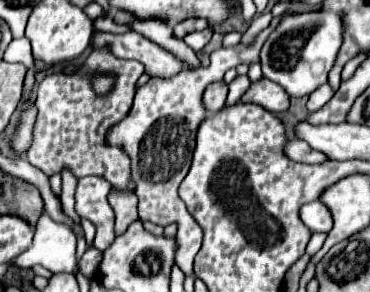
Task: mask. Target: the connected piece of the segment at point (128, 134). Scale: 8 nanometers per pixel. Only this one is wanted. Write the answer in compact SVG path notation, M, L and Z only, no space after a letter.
M273 18L271 26L257 34L257 38L251 44L235 44L231 48L219 48L211 54L211 64L201 66L199 70L181 70L173 78L149 78L147 84L137 88L135 102L127 118L123 118L117 126L109 130L107 142L121 146L131 156L131 178L137 184L135 194L139 196L139 216L143 220L149 220L159 226L167 226L171 222L179 224L177 230L177 266L185 276L195 276L193 272L193 260L201 248L203 242L203 230L189 214L185 202L179 198L177 190L181 180L187 176L191 158L193 158L193 146L197 136L197 126L205 118L205 106L201 102L201 94L205 92L205 86L223 80L225 72L229 68L235 68L239 64L253 64L259 62L259 50L267 38L267 34L273 32L281 18Z

